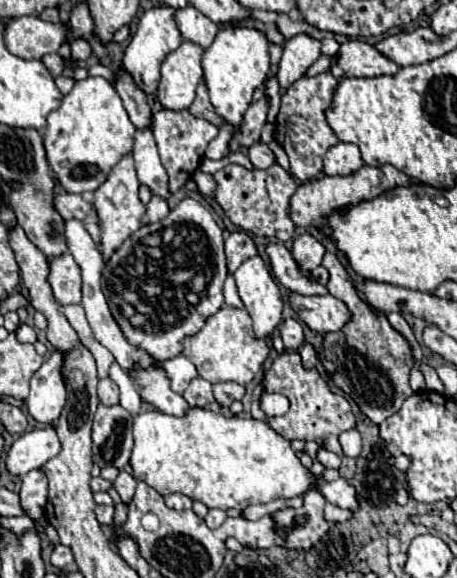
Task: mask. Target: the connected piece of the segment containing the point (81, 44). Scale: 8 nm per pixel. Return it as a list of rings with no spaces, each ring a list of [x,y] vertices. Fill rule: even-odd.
[[[78,37],[78,39],[72,41],[72,57],[74,57],[74,61],[80,61],[80,59],[86,61],[90,55],[92,55],[92,49],[90,49],[90,43],[86,39]]]

